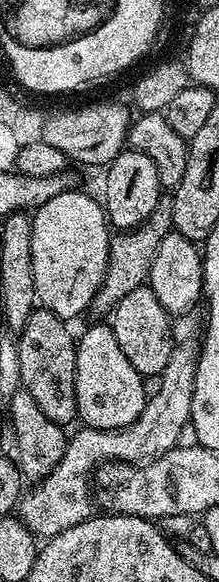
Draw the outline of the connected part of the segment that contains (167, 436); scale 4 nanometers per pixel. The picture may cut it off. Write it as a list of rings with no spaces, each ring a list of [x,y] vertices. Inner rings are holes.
[[[179,340],[172,351],[172,359],[168,359],[168,367],[160,375],[157,382],[158,390],[149,394],[144,411],[134,422],[123,429],[111,429],[103,431],[100,429],[79,428],[79,433],[69,438],[64,451],[64,459],[41,483],[35,484],[34,489],[21,498],[21,502],[16,509],[17,516],[30,529],[31,533],[38,539],[49,539],[68,531],[68,527],[76,527],[76,523],[87,521],[92,516],[90,501],[92,505],[92,474],[98,466],[111,461],[121,461],[128,465],[145,465],[155,461],[158,457],[178,448],[180,431],[190,424],[190,412],[192,411],[192,391],[196,383],[196,371],[198,370],[198,354],[200,345],[195,341]]]

